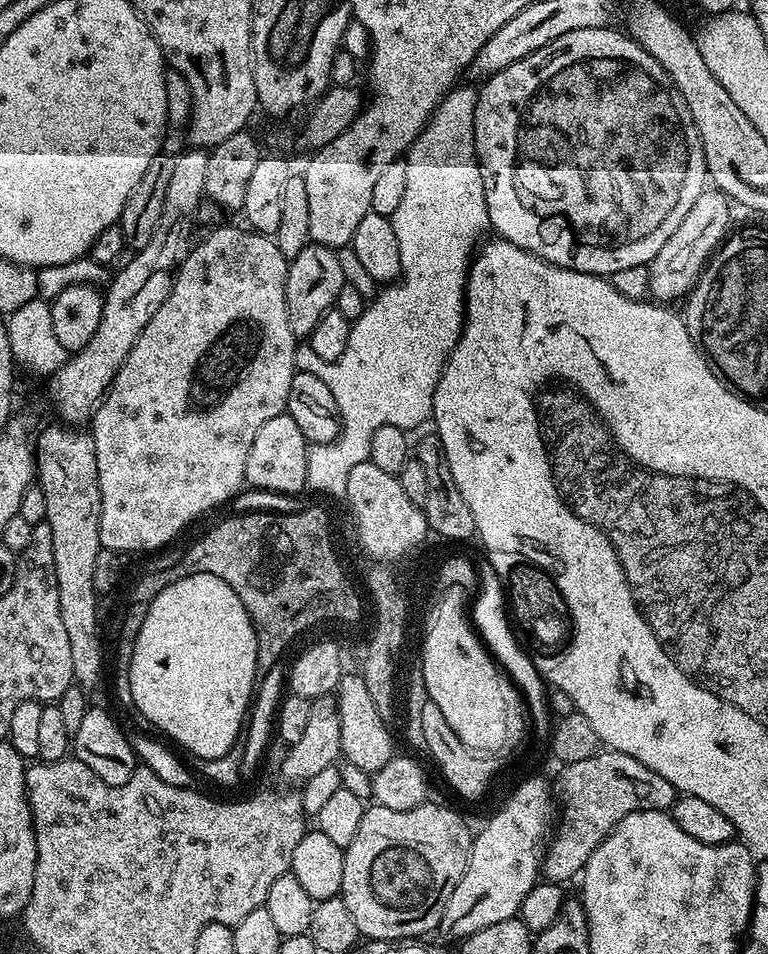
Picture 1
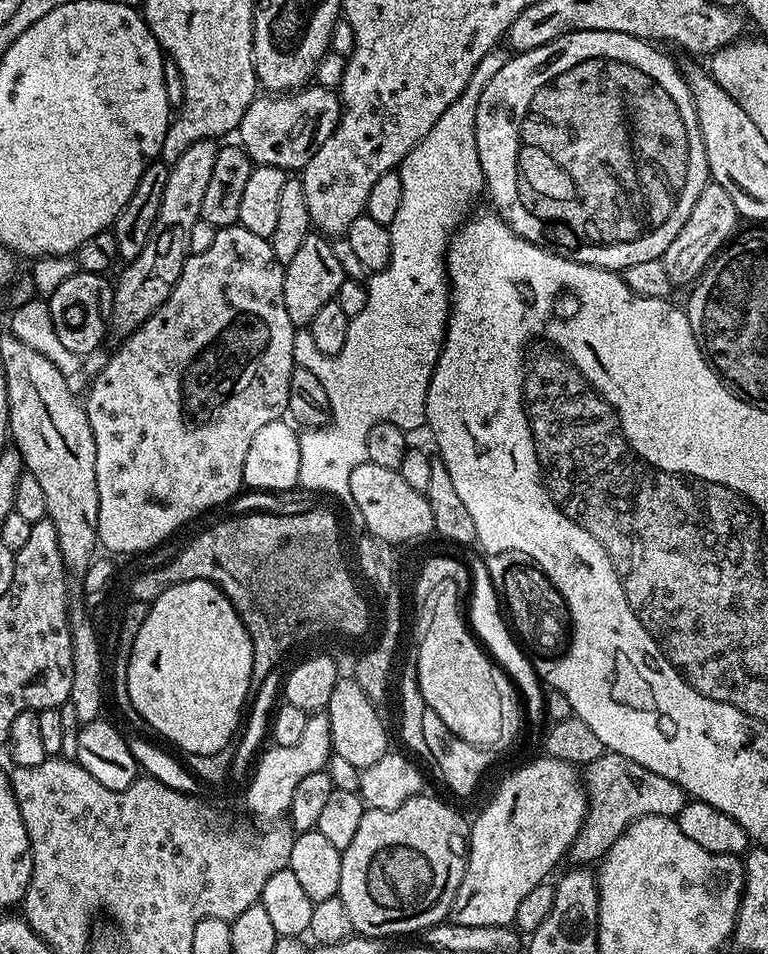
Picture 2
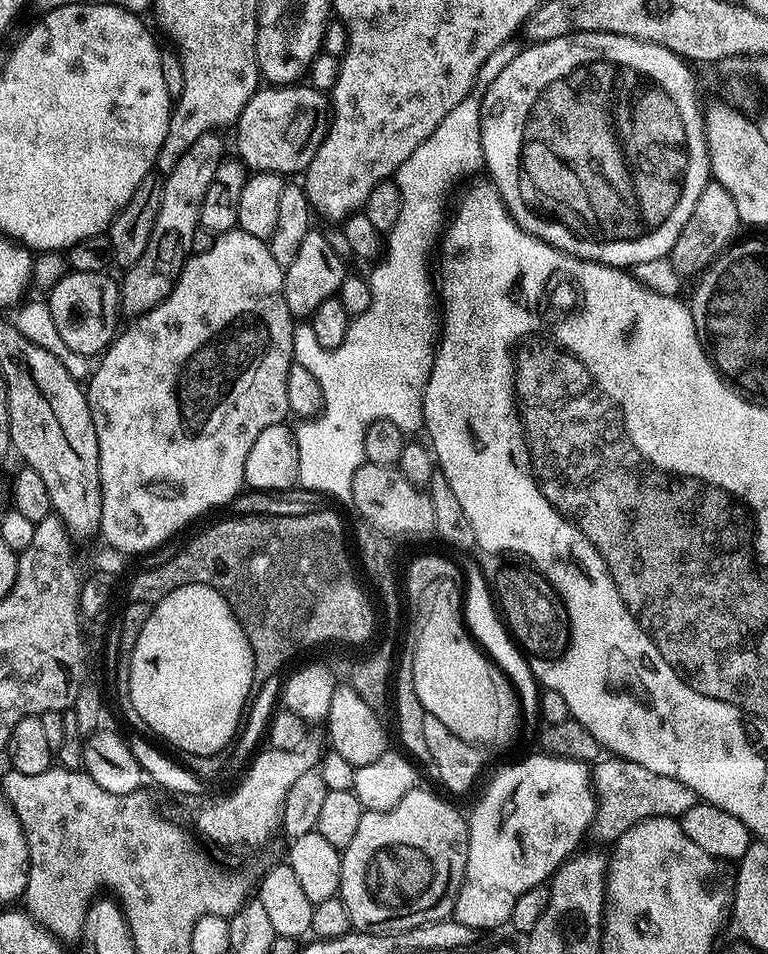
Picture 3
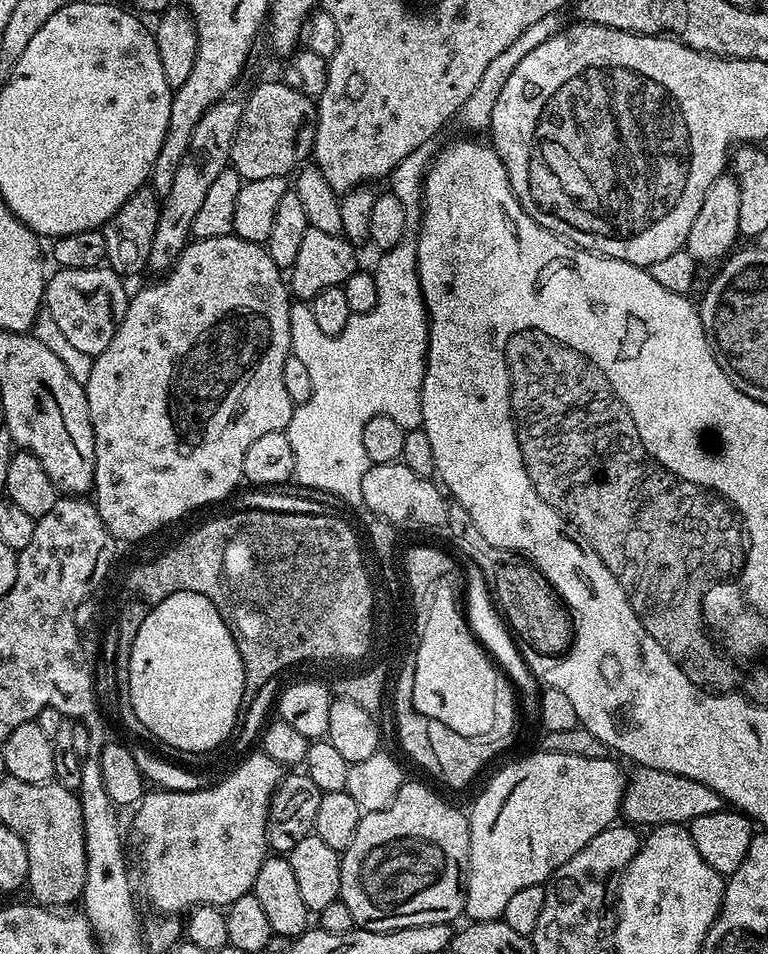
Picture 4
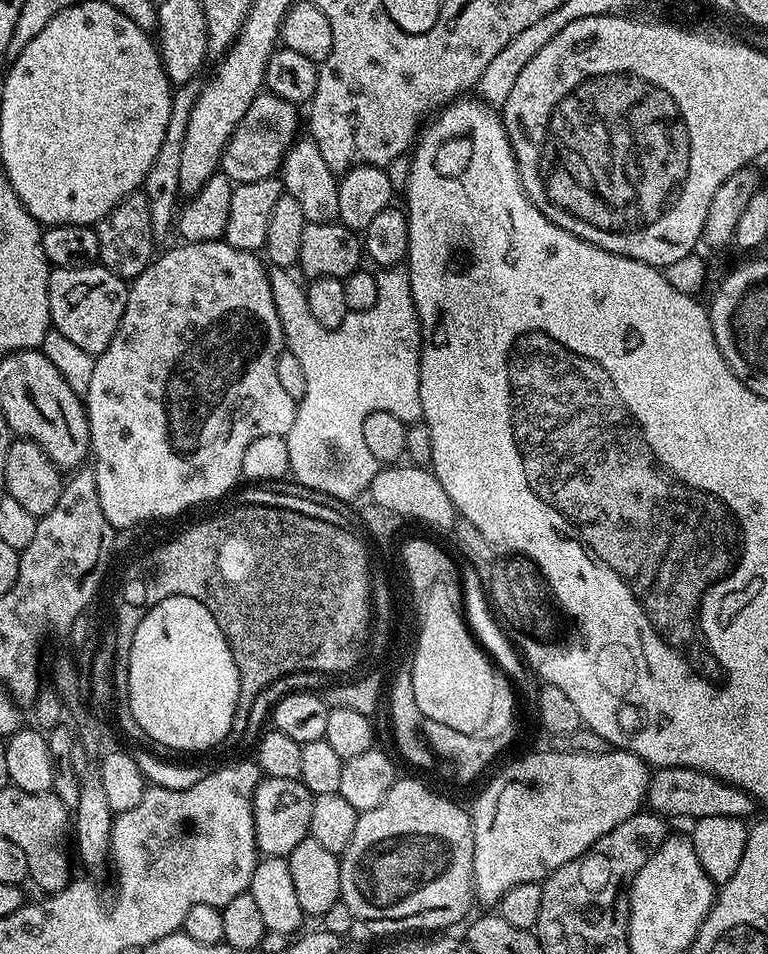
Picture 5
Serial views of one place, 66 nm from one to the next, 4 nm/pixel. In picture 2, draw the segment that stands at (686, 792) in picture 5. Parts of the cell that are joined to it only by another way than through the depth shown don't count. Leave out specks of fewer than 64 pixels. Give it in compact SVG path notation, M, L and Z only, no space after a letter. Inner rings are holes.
M605 751L603 756L587 764L582 772L582 783L590 799L588 815L570 849L571 863L576 866L590 866L603 860L610 846L614 846L616 839L638 818L674 818L686 802L682 786L670 782L670 778L662 778L662 774L654 774L654 770L646 770L646 766L638 766L638 762L619 756L617 752Z

